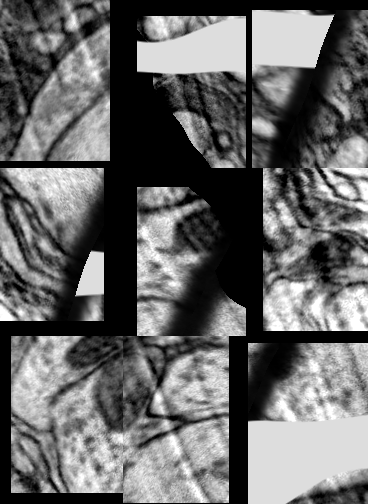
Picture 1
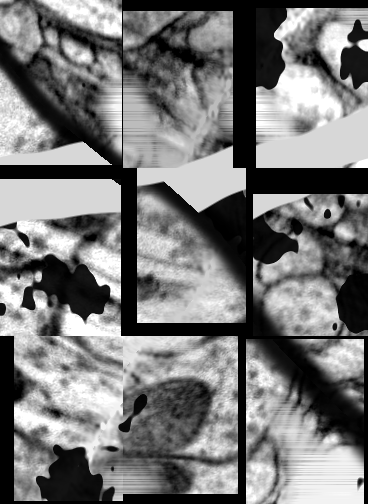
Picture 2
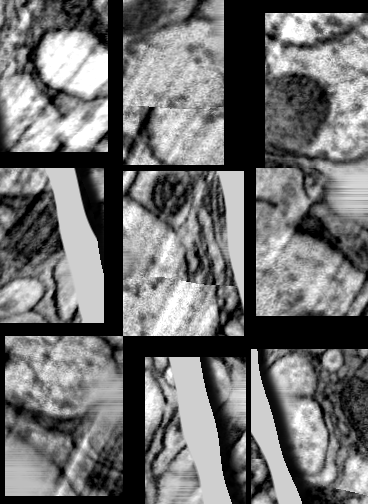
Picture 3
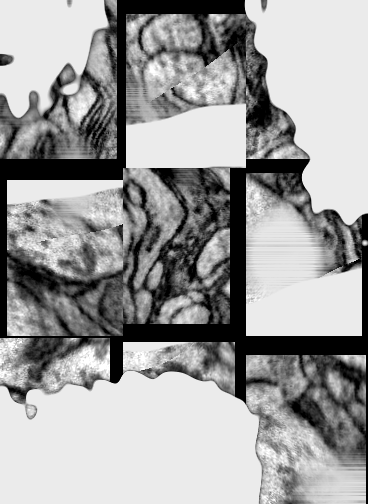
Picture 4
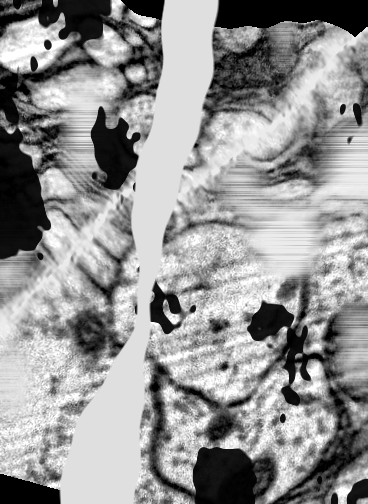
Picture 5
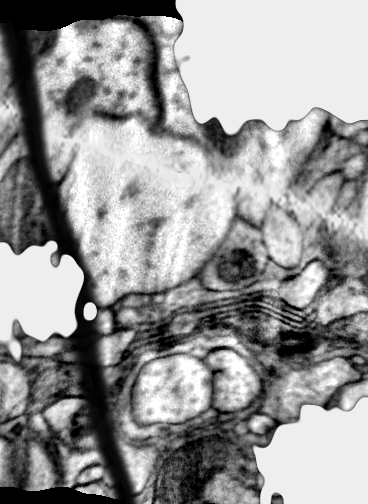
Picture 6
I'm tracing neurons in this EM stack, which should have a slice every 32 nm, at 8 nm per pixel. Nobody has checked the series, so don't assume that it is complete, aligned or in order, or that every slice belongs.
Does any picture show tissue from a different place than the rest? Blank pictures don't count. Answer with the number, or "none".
none

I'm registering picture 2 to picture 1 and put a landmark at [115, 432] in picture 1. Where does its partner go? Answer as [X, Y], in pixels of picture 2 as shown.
[210, 386]

